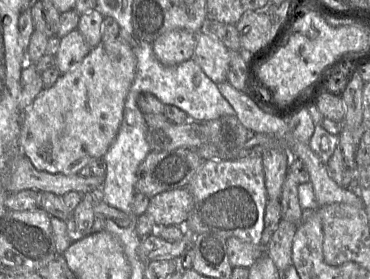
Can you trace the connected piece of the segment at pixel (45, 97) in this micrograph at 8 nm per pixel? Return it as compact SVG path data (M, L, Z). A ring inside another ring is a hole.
M121 37L101 41L53 86L43 91L23 111L18 143L33 166L48 173L76 175L90 161L103 158L115 140L123 119L124 104L136 75L137 59L131 45Z

